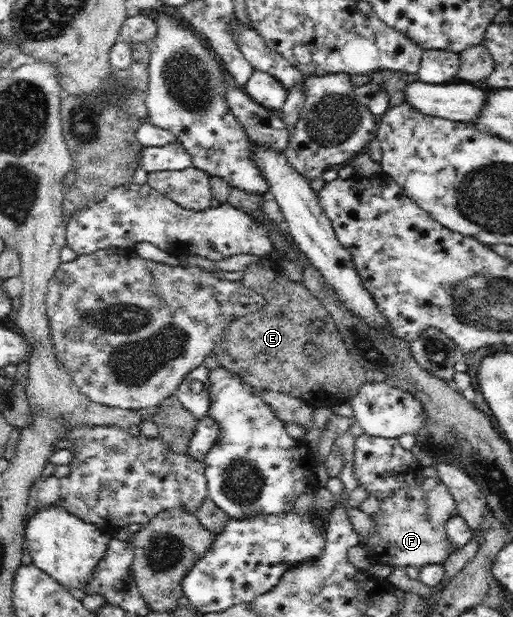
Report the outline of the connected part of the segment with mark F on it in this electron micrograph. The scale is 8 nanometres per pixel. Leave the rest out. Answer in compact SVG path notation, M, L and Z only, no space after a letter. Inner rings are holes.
M427 476L420 484L399 488L380 500L379 512L372 516L377 529L370 536L360 537L359 544L377 564L418 568L443 564L456 549L445 532L448 519L455 514L455 500L441 478Z

